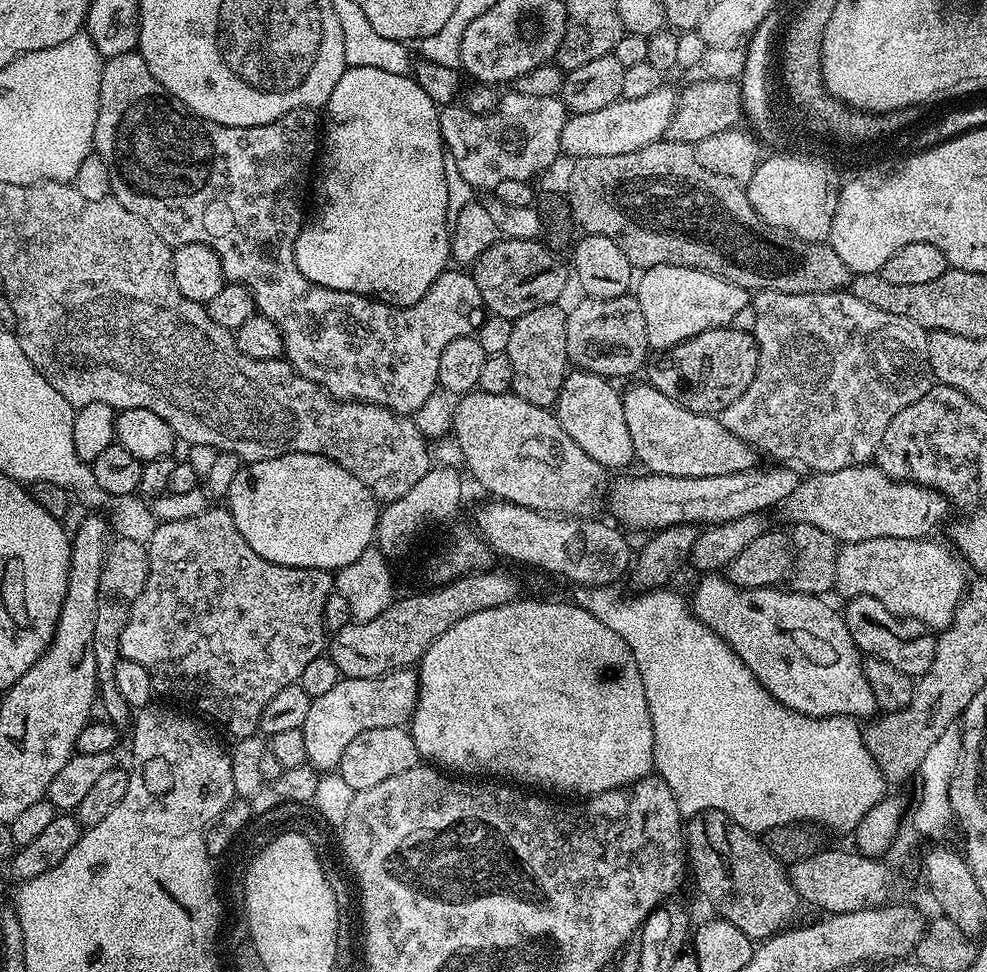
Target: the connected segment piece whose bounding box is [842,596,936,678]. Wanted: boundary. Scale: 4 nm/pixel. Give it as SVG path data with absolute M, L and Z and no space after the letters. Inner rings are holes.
M853 596L845 604L848 605L842 608L842 615L846 622L846 630L850 630L850 638L854 638L865 657L882 658L882 662L890 662L890 666L895 666L897 670L902 670L913 678L919 678L923 672L930 670L930 662L934 660L936 649L936 636L922 622L895 616L890 610L886 610L882 602L878 602L878 598Z

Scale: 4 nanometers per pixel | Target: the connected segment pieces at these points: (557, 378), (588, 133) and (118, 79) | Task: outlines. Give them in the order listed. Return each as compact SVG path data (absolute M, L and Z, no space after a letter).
M559 303L539 305L528 314L512 321L510 346L506 355L514 366L512 391L526 398L533 406L551 409L556 403L562 382L567 378L570 365L566 354L567 311Z
M661 86L643 98L619 99L596 112L571 115L564 124L560 146L563 153L575 157L609 157L633 153L663 139L675 108L676 94Z
M135 51L109 56L104 61L102 86L98 98L98 118L94 126L92 142L94 151L102 158L102 162L106 162L106 166L110 166L111 199L126 206L126 210L130 210L130 214L138 214L138 218L142 218L142 222L146 222L146 226L150 226L150 230L154 230L154 234L158 234L158 238L162 238L173 249L187 244L210 246L210 250L214 250L214 254L218 254L218 258L222 262L225 281L241 284L243 288L248 289L248 293L252 295L252 301L256 304L257 313L270 318L270 322L274 322L274 326L278 326L284 343L284 356L295 372L302 374L302 378L310 378L310 382L314 382L336 400L377 404L392 412L397 412L400 416L411 417L424 405L426 398L430 398L430 394L438 391L438 361L442 359L442 350L446 350L446 345L454 342L454 338L473 335L479 329L480 321L485 319L486 312L480 301L478 286L475 285L474 276L467 271L446 270L432 283L430 290L426 290L422 299L414 302L414 306L394 308L391 304L383 304L382 301L371 296L360 296L357 292L330 290L326 286L318 286L309 282L306 274L302 274L302 270L298 270L294 246L306 220L304 187L307 184L309 187L310 173L313 171L314 161L318 156L318 145L322 140L322 124L321 121L320 124L316 121L316 116L317 113L311 108L299 108L290 110L290 114L282 114L282 118L278 118L274 122L266 122L266 126L250 126L249 128L227 128L218 122L202 120L157 82L154 74L150 74L150 66L141 58L139 51Z

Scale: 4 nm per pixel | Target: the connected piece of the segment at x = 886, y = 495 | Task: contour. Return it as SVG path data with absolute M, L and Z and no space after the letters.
M867 464L803 477L784 501L782 513L792 524L817 526L845 544L878 537L927 539L936 534L948 508L950 502L940 492L920 484L891 480L880 468Z

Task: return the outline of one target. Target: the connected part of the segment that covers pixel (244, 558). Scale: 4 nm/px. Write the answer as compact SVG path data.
M209 506L202 514L194 514L194 518L182 518L178 522L165 520L157 523L154 538L147 544L148 577L146 586L142 586L142 594L138 594L138 602L134 602L134 610L130 610L130 622L126 622L126 630L122 630L120 654L130 662L139 662L150 674L152 691L157 697L169 696L180 704L189 704L193 713L201 717L209 716L216 724L221 724L232 738L257 735L262 712L278 694L278 690L286 690L286 686L297 683L312 659L318 658L326 648L326 629L322 610L326 610L326 598L334 591L334 576L326 568L295 568L282 566L262 558L262 554L254 554L250 550L250 542L242 538L238 526L234 526L234 518L227 507Z

